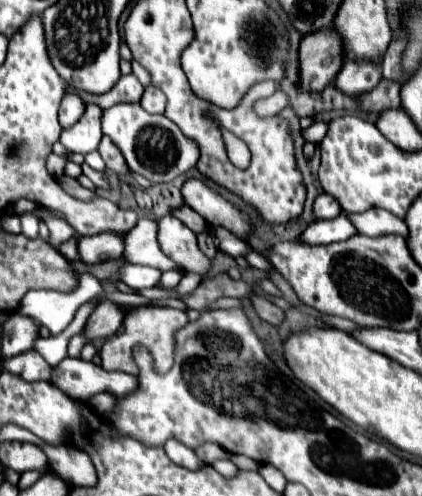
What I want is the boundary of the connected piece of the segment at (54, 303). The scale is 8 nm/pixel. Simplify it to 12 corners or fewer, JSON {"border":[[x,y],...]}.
{"border":[[90,272],[72,294],[32,290],[18,312],[60,334],[76,310],[102,294]]}

